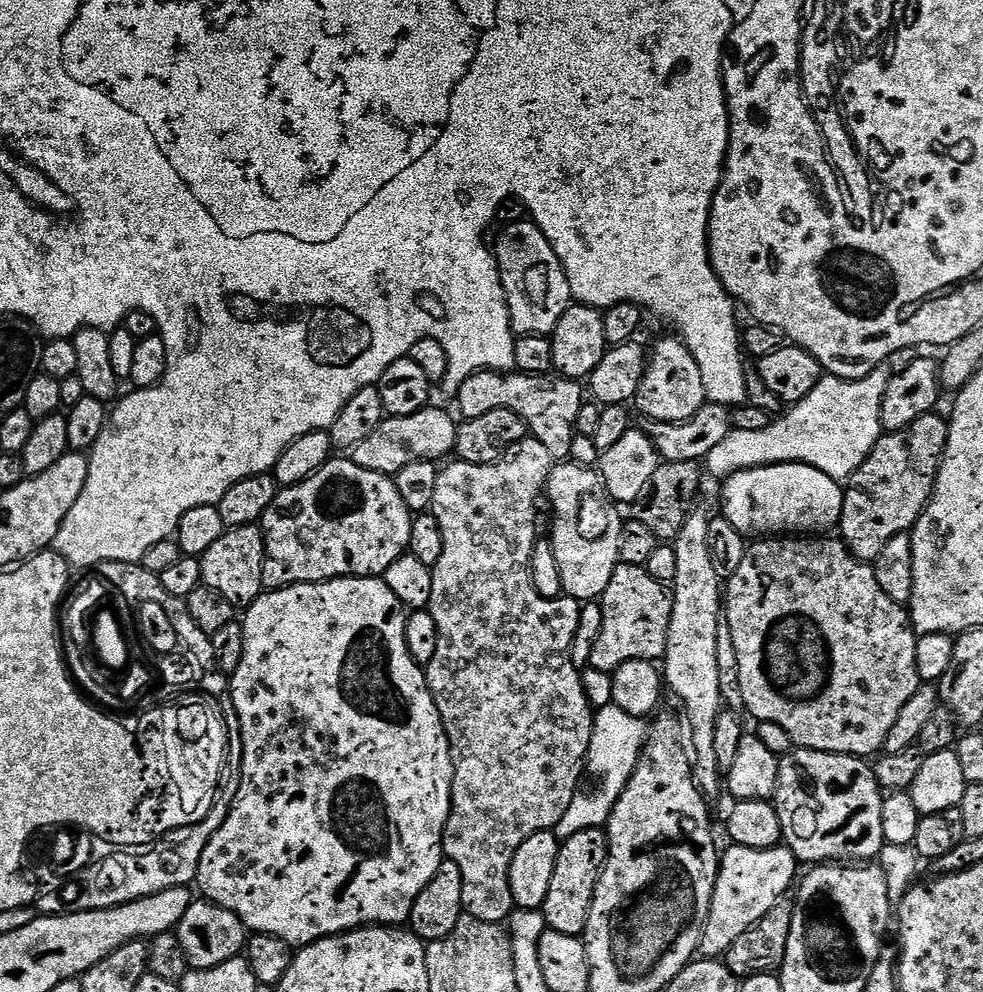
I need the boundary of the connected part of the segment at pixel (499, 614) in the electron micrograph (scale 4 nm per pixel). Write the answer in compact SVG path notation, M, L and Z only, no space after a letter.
M525 438L504 451L504 455L493 464L471 464L462 459L457 459L455 463L445 463L440 468L438 482L434 485L430 511L434 518L438 518L438 526L442 526L442 558L438 558L436 565L431 568L430 602L426 609L434 618L434 626L438 626L438 650L434 650L434 658L430 658L426 665L428 689L432 691L432 697L438 706L438 714L442 718L442 726L446 730L448 745L452 751L452 809L444 827L444 855L454 862L458 870L462 870L462 906L465 913L482 922L504 924L514 911L510 864L515 851L536 831L555 829L581 787L580 775L585 775L590 750L594 705L584 689L580 677L581 669L576 668L571 661L581 601L565 595L561 595L560 600L547 600L536 589L532 572L528 569L532 564L532 551L536 548L536 499L545 491L548 475L554 467L550 450L546 450L546 446L542 446L542 442L535 438Z

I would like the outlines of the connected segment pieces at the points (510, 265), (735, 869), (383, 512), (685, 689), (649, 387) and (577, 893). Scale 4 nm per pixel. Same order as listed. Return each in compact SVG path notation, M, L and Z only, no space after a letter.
M523 218L512 223L505 223L500 230L500 237L497 238L496 244L494 243L494 255L500 271L500 287L503 288L504 297L508 303L508 317L512 323L513 333L516 336L538 334L551 337L562 314L566 314L566 310L573 303L568 275L558 262L558 254L554 254L546 234L542 234L540 227L533 224L531 219Z
M732 844L728 849L723 849L710 914L704 923L704 935L700 937L699 955L704 958L723 957L734 941L741 934L746 934L754 922L761 920L766 910L770 910L770 906L774 906L787 893L784 891L788 887L793 887L798 876L796 867L796 856L787 846L751 848Z
M350 458L328 460L313 476L289 488L280 488L274 502L260 519L266 558L262 566L265 589L289 588L292 584L320 584L342 576L383 577L385 570L399 556L408 552L413 513L408 511L402 494L391 476L366 470Z
M697 506L692 509L672 544L678 558L678 574L671 593L672 613L662 657L662 680L667 691L669 688L684 707L688 728L692 731L690 752L694 757L696 785L705 797L712 798L722 788L722 773L714 754L714 726L725 707L718 682L718 618L722 614L722 577L714 570L714 562L710 562L707 536L710 516L702 508Z
M669 334L650 348L646 360L644 376L636 391L634 408L641 417L658 422L682 422L690 419L706 402L702 386L702 370L694 362L694 354L684 345L684 341Z
M604 828L578 830L566 838L558 850L554 874L551 875L550 888L542 901L544 922L549 929L558 934L583 937L590 922L590 906L594 902L594 890L600 881L600 872L608 857L608 833Z

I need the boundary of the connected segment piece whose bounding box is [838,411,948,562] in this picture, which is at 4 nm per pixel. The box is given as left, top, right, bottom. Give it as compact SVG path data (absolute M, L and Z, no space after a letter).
M930 411L902 430L884 432L874 446L874 450L870 450L866 462L862 462L862 466L858 466L858 470L846 481L838 536L852 551L852 555L858 557L859 560L874 562L878 554L882 554L890 538L903 532L911 533L916 527L918 518L924 513L928 501L932 499L936 475L944 457L948 437L948 420L936 415L935 411Z

